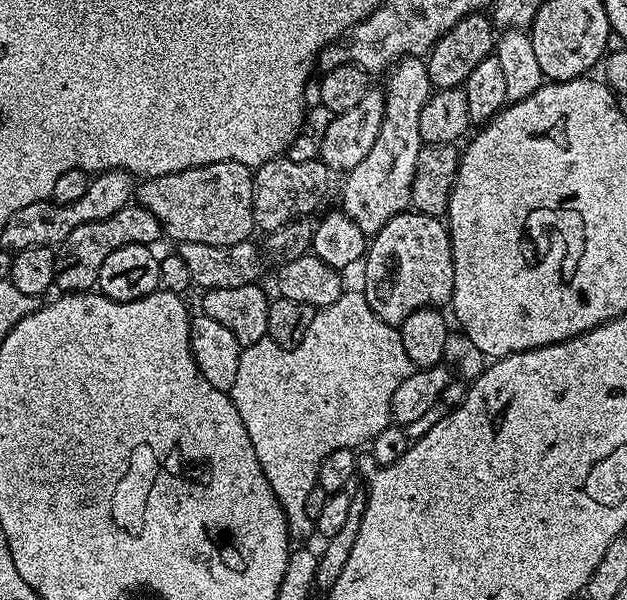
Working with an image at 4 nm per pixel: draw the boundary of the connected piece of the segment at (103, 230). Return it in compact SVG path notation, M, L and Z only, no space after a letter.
M133 202L127 204L118 214L110 214L110 218L98 222L86 222L78 226L55 249L56 253L56 283L55 287L61 293L86 292L96 288L98 270L102 270L102 262L110 258L114 250L127 244L155 245L156 239L161 239L162 229L158 218L150 214L150 210L141 208Z

